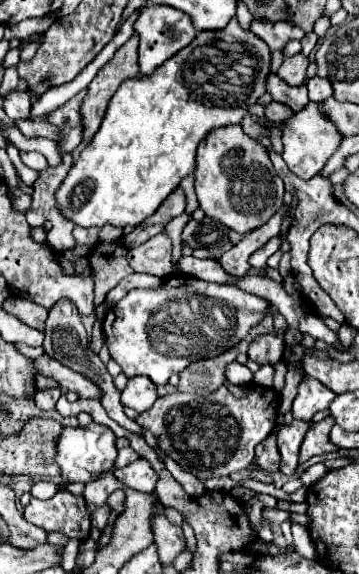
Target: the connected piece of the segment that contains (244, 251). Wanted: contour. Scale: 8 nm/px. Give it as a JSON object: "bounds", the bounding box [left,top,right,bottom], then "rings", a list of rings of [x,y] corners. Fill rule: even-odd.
{"bounds":[219,205,287,277],"rings":[[[283,205],[265,225],[261,225],[259,229],[253,229],[249,235],[245,235],[237,245],[233,245],[227,253],[223,253],[223,257],[219,259],[219,263],[223,265],[223,269],[235,277],[245,275],[251,265],[249,265],[249,257],[253,251],[257,251],[259,247],[263,247],[271,237],[279,235],[281,231],[281,221],[285,219],[285,211],[287,207]]]}

